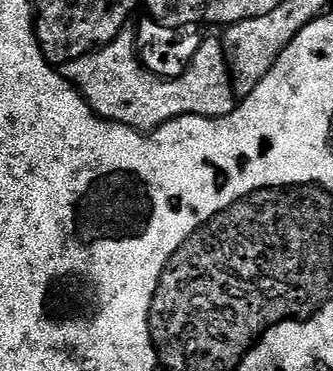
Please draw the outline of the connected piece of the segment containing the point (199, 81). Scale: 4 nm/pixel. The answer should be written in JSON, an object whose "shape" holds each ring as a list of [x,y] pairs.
{"shape":[[[123,29],[111,43],[84,57],[61,64],[64,78],[88,101],[95,115],[119,123],[134,131],[149,133],[168,121],[185,115],[199,115],[205,119],[223,119],[236,106],[234,84],[227,66],[226,50],[221,45],[203,42],[198,56],[180,77],[161,79],[142,67],[134,52],[133,30]]]}

